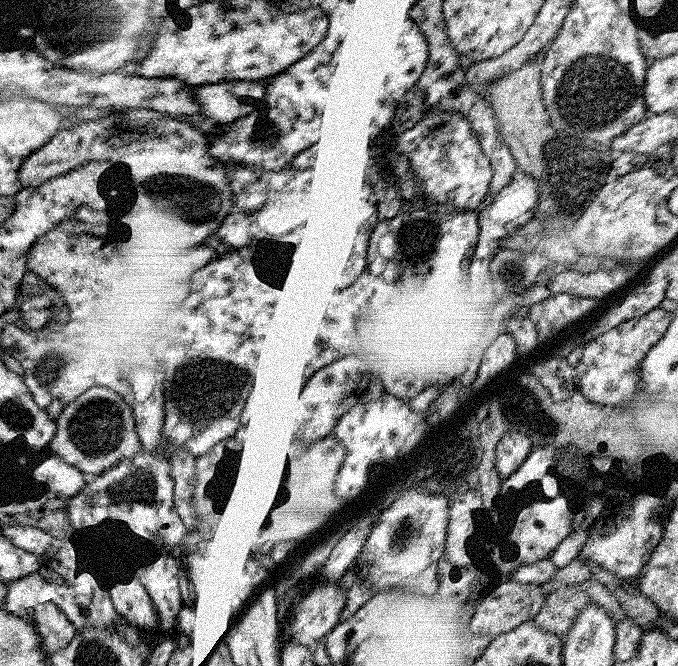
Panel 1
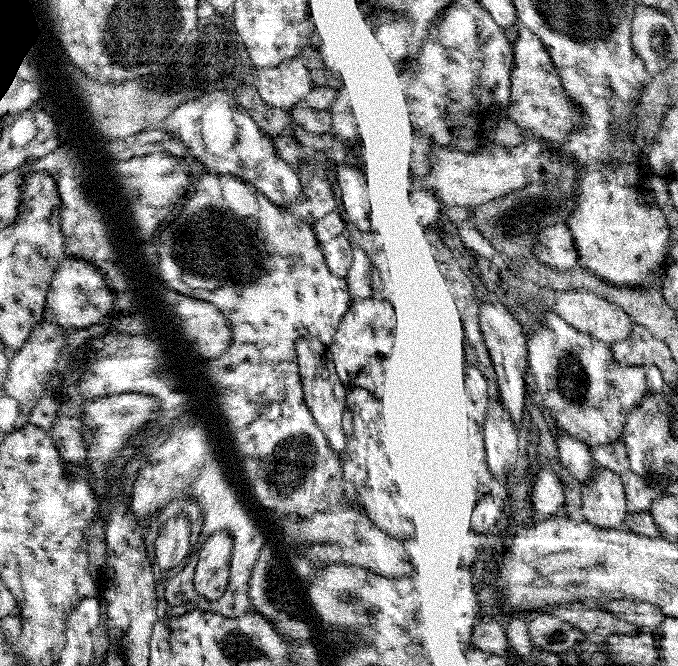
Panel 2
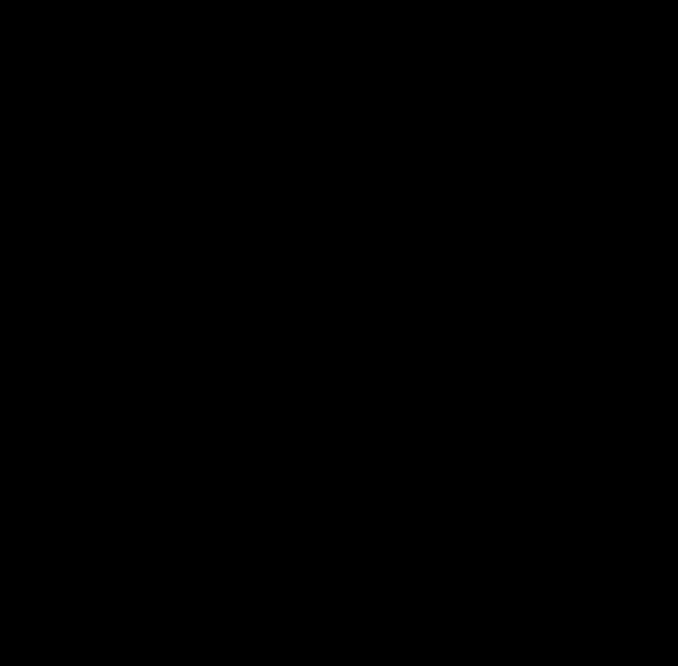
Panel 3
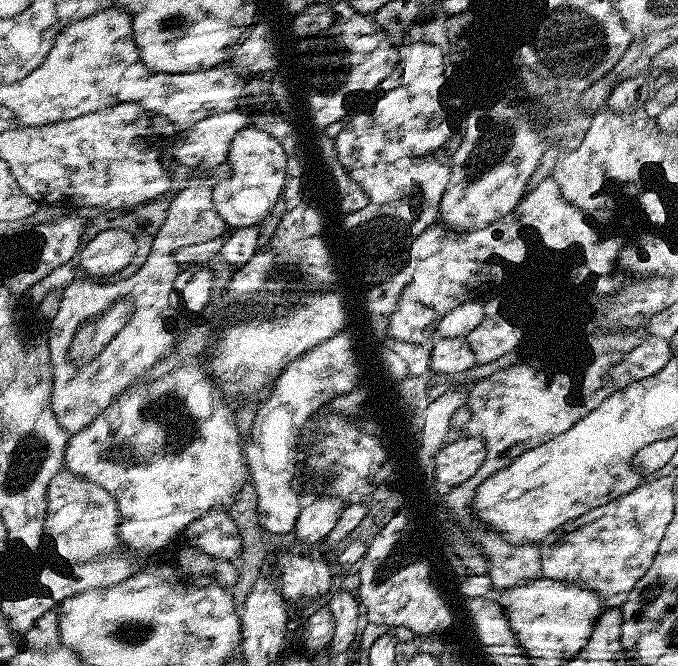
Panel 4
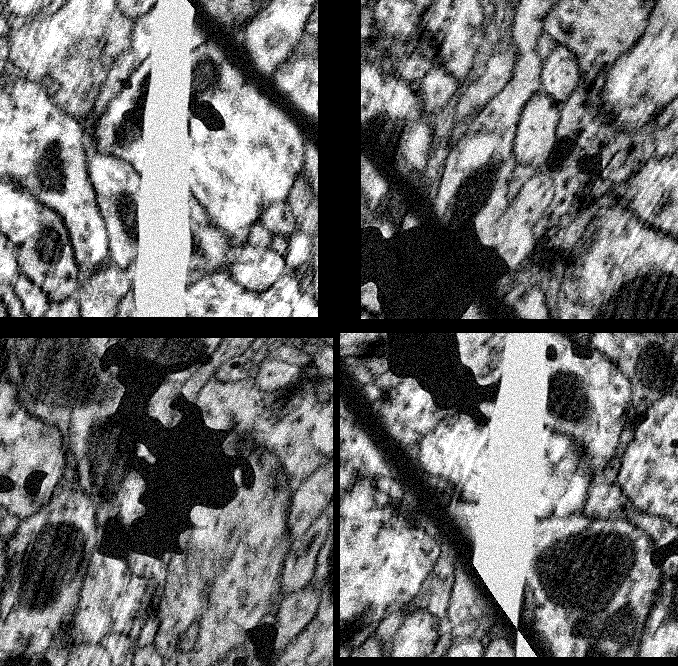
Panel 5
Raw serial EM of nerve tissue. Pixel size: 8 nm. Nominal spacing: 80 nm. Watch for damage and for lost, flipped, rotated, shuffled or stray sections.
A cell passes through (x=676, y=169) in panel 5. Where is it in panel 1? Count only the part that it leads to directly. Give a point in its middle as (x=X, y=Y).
(x=590, y=646)

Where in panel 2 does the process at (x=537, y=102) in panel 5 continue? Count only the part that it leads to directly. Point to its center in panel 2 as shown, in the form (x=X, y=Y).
(x=586, y=311)

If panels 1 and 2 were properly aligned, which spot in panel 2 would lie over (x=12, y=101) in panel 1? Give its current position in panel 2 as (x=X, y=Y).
(x=2, y=458)

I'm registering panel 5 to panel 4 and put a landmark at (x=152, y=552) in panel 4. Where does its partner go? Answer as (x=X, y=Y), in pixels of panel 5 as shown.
(x=231, y=248)

